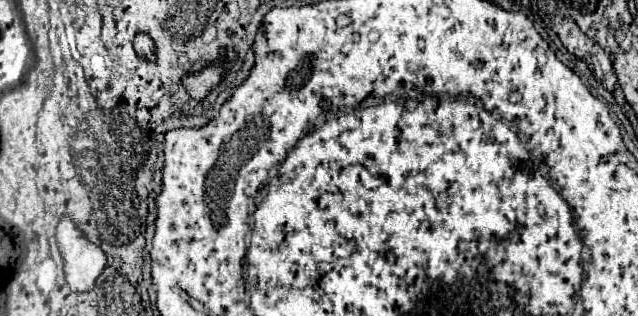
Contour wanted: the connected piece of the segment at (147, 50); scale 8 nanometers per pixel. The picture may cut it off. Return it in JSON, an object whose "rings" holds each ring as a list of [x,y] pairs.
{"rings":[[[145,32],[135,34],[133,48],[135,48],[139,58],[145,58],[145,60],[151,60],[151,62],[155,60],[155,42],[153,42],[153,38],[149,34],[145,34]]]}

